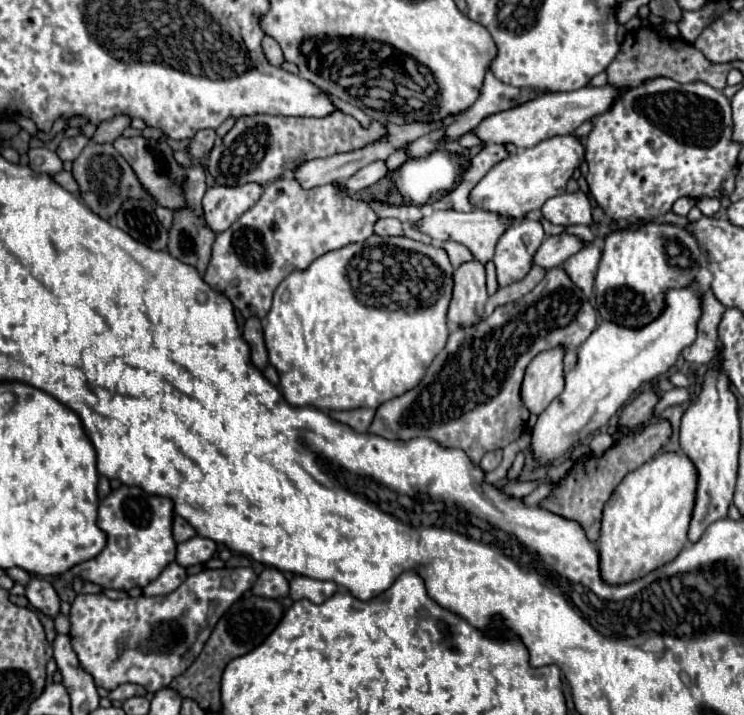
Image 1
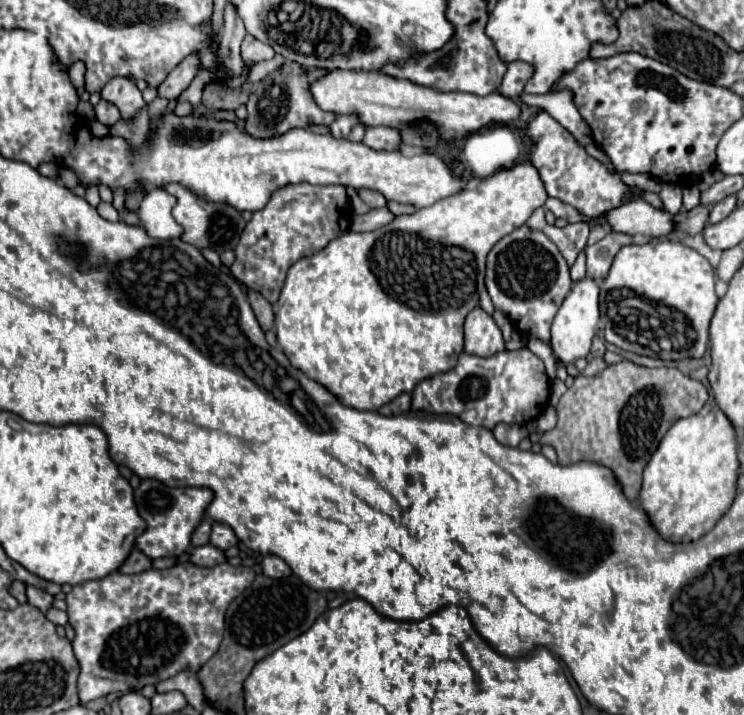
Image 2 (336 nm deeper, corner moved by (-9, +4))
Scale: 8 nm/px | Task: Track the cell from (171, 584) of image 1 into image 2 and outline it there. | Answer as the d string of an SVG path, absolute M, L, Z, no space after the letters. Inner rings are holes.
M205 544L205 546L199 546L199 548L191 550L191 562L197 564L197 566L217 566L225 560L227 560L225 552L217 550L211 544Z

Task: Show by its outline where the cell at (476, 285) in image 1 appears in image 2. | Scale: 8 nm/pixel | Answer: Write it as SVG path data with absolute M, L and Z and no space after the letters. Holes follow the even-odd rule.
M479 306L469 312L465 320L465 352L473 356L493 356L505 350L505 340L495 320Z

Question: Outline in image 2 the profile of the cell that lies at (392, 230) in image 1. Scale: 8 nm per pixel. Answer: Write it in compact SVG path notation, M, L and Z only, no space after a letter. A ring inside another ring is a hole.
M361 188L361 190L357 190L357 194L359 194L359 198L361 198L369 208L383 208L383 206L387 204L387 200L385 200L379 192L375 192L375 190L365 190L365 188Z

